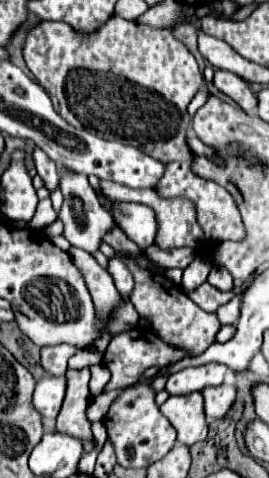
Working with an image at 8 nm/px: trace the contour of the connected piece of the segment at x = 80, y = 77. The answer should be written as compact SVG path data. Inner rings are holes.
M112 17L92 33L78 33L68 23L42 21L30 31L24 43L24 61L34 73L36 81L48 91L58 115L62 115L62 119L66 119L72 127L86 129L100 139L126 139L130 145L164 163L166 171L156 185L156 193L164 199L184 197L192 201L196 207L198 225L202 227L206 239L236 241L244 237L244 225L232 195L218 183L200 179L190 171L192 153L186 145L186 129L190 127L190 117L186 113L186 105L198 93L202 85L202 73L194 55L182 41L172 35L170 29L144 27L120 17Z

